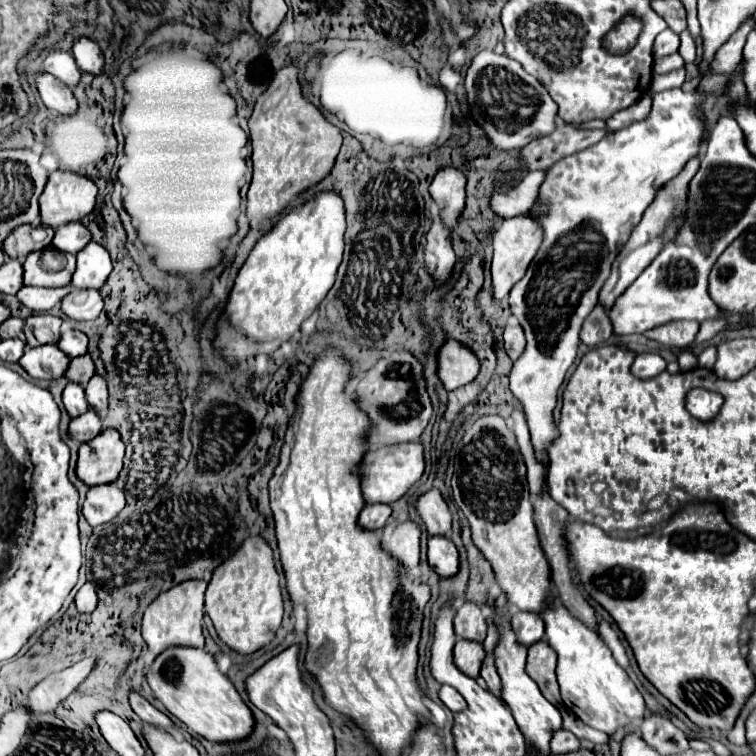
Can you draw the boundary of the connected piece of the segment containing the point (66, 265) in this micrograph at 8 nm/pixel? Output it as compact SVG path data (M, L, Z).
M52 246L36 250L26 256L24 262L24 284L40 288L62 288L68 286L74 274L74 254L60 252Z

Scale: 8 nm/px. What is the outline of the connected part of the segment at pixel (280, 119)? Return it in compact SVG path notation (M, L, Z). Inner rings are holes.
M284 66L270 86L258 96L248 120L254 174L248 188L248 220L270 220L278 216L298 194L324 180L340 152L342 134L318 108L302 98L300 70Z

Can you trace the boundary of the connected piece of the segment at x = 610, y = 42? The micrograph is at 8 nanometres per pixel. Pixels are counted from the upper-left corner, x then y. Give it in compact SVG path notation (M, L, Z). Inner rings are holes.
M626 14L618 24L614 24L606 34L604 34L604 48L610 52L610 54L624 54L628 52L638 36L642 32L642 22L638 16L632 16L632 14Z

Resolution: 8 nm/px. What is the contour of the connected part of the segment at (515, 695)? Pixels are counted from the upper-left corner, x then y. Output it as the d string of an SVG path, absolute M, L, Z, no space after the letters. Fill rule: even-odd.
M490 596L486 600L486 606L494 612L494 626L498 630L498 644L494 648L494 666L496 672L502 680L502 688L504 688L504 702L510 708L516 724L520 726L524 738L526 738L526 746L530 750L530 746L536 746L540 750L540 754L550 754L548 750L548 742L552 738L552 732L562 728L562 716L558 712L556 706L552 706L542 692L538 690L536 682L526 674L524 664L526 664L526 646L518 644L516 634L510 626L510 618L512 618L512 604L508 600L504 600L504 596Z

